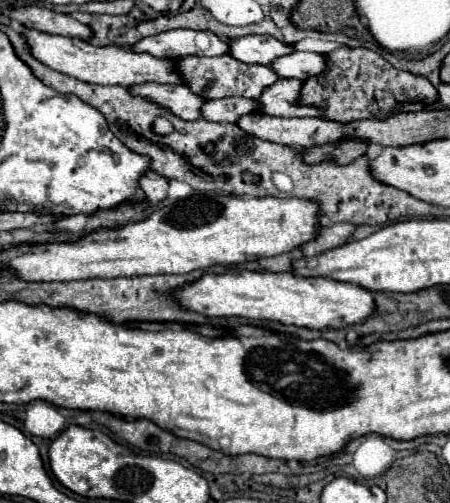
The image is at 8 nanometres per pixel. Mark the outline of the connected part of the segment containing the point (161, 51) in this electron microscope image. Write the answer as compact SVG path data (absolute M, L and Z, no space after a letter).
M172 29L152 37L146 37L132 45L134 51L150 53L154 57L176 59L184 55L214 57L228 53L228 39L214 35L212 31L194 31L194 29Z

